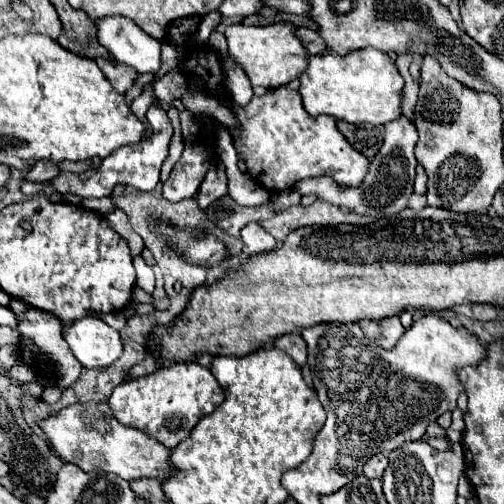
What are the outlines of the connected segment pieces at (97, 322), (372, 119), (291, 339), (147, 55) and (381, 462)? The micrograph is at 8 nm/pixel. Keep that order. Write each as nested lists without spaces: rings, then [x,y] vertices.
[[[84,317],[66,327],[64,341],[86,369],[102,369],[112,365],[124,349],[120,333],[96,317]]]
[[[372,47],[352,51],[350,55],[314,55],[300,77],[302,103],[312,117],[326,113],[350,123],[384,125],[398,119],[402,115],[402,89],[404,79],[398,73],[396,63],[388,57],[388,53]]]
[[[300,331],[286,333],[286,335],[278,337],[278,339],[274,341],[274,347],[286,351],[286,353],[288,353],[300,367],[306,365],[306,355],[308,355],[308,353],[306,353],[306,341],[302,339]]]
[[[106,15],[94,23],[98,27],[98,43],[102,43],[118,63],[126,63],[138,73],[160,71],[160,43],[140,31],[134,21],[122,15]]]
[[[378,453],[378,455],[374,455],[372,459],[368,459],[368,461],[364,463],[364,475],[366,475],[368,479],[382,477],[382,473],[384,473],[386,465],[388,465],[386,455],[384,455],[384,453]]]

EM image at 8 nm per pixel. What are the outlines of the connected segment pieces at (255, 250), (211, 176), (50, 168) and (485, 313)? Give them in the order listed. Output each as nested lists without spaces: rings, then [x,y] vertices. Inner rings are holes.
[[[250,223],[248,227],[242,229],[242,241],[244,241],[242,253],[246,257],[252,257],[264,251],[272,251],[278,245],[278,241],[268,231],[264,231],[258,223]]]
[[[216,163],[214,167],[210,167],[210,171],[206,173],[206,177],[204,177],[202,185],[200,185],[200,191],[196,195],[198,205],[202,209],[206,209],[210,203],[214,203],[216,199],[220,199],[226,193],[228,193],[228,187],[226,187],[226,171],[224,171],[222,163]]]
[[[38,161],[26,175],[24,175],[24,181],[34,181],[34,183],[46,183],[54,177],[60,175],[60,169],[52,163],[46,163],[46,161]]]
[[[474,305],[474,307],[454,307],[454,313],[466,315],[474,321],[488,321],[488,319],[498,319],[498,309],[492,305]]]

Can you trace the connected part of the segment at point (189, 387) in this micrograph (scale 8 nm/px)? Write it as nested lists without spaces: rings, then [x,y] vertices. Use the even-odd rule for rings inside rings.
[[[164,363],[144,377],[134,377],[114,387],[108,405],[120,423],[142,429],[158,439],[164,447],[174,449],[190,435],[192,427],[202,417],[216,411],[222,401],[224,389],[208,367],[198,363]]]

